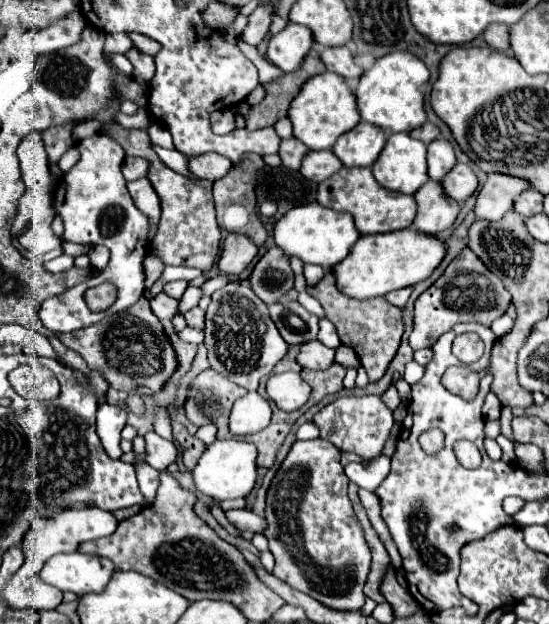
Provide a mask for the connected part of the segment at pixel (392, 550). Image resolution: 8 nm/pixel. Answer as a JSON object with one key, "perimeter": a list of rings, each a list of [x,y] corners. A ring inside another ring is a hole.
{"perimeter":[[[360,489],[360,501],[362,501],[362,505],[364,505],[366,513],[368,513],[368,519],[370,519],[372,527],[374,527],[376,533],[380,535],[380,539],[382,539],[382,543],[384,543],[388,555],[390,555],[390,561],[392,561],[394,569],[400,569],[400,555],[398,555],[396,545],[394,545],[394,541],[392,541],[392,537],[390,537],[390,533],[388,533],[388,527],[384,525],[384,521],[382,521],[382,517],[380,517],[380,505],[378,505],[376,495],[374,495],[372,491]]]}

